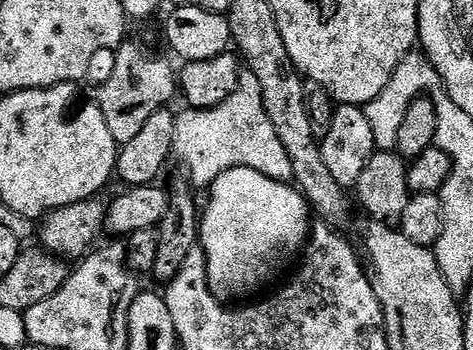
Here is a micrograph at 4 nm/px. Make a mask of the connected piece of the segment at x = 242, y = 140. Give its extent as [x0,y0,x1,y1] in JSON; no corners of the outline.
[172,70,293,187]

